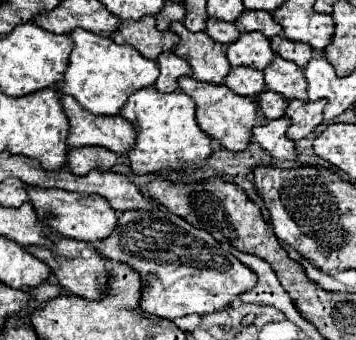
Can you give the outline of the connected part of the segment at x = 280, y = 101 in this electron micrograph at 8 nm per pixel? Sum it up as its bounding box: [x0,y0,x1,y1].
[258,90,288,120]

